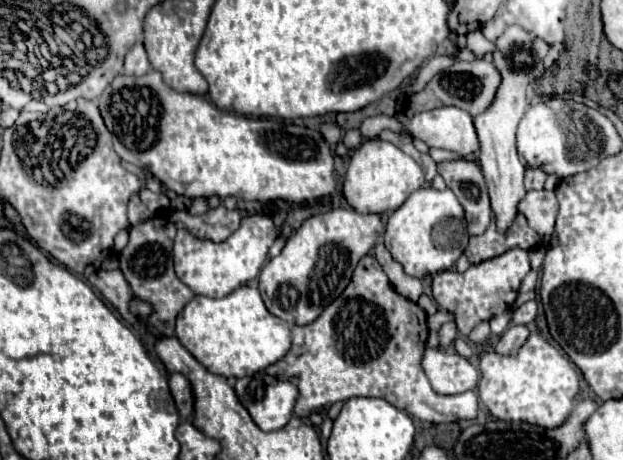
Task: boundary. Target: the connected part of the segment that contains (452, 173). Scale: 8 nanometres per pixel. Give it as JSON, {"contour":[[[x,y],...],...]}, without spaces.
{"contour":[[[467,159],[441,161],[437,165],[437,171],[445,179],[447,187],[453,189],[459,197],[465,209],[469,235],[483,233],[491,223],[491,205],[479,163]]]}

